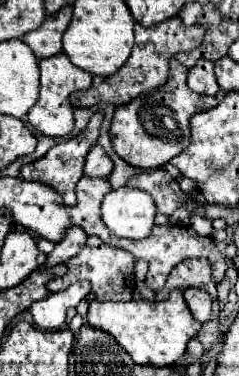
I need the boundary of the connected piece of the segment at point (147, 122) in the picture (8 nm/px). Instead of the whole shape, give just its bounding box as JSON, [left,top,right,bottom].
[109,57,217,169]

